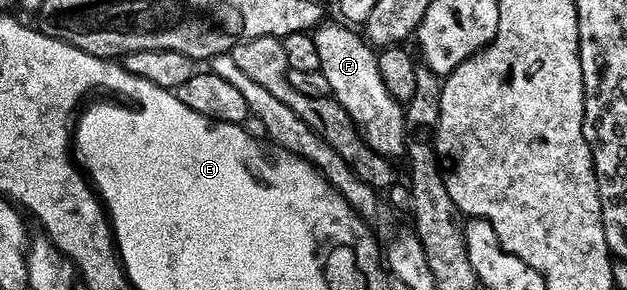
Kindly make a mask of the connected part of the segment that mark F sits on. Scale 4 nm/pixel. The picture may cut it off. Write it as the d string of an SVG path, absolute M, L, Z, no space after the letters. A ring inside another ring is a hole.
M340 22L328 23L321 23L311 35L314 46L318 46L319 72L325 75L329 82L331 99L341 104L346 114L350 114L361 138L375 152L389 158L403 157L405 105L395 100L390 90L386 90L382 74L378 74L377 53L359 31Z

